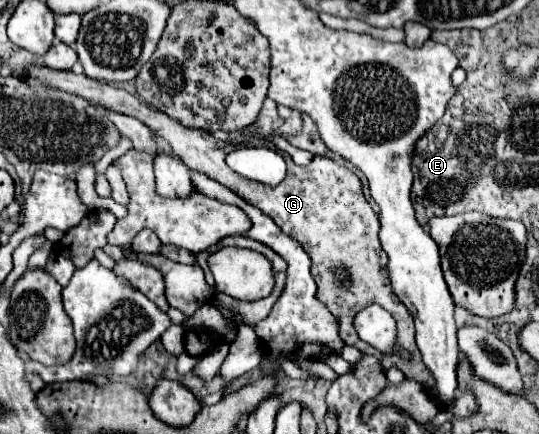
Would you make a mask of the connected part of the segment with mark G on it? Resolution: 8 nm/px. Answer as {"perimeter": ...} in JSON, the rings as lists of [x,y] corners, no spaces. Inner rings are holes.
{"perimeter":[[[32,66],[28,70],[28,76],[34,80],[40,80],[44,86],[82,96],[90,104],[98,102],[110,110],[136,116],[146,126],[150,126],[158,136],[162,136],[162,140],[166,140],[166,144],[182,158],[182,162],[188,168],[198,170],[198,172],[218,180],[220,184],[224,184],[230,190],[236,190],[236,194],[246,198],[246,202],[258,206],[264,214],[274,218],[274,222],[282,228],[282,232],[288,234],[290,238],[294,238],[302,246],[302,250],[306,250],[306,254],[312,258],[312,276],[314,276],[314,282],[318,284],[316,296],[318,296],[318,300],[324,302],[324,306],[330,308],[330,314],[338,320],[340,336],[344,338],[344,342],[358,348],[363,353],[372,354],[385,371],[388,371],[392,366],[399,367],[408,378],[416,378],[418,382],[422,382],[426,386],[426,392],[438,402],[436,392],[434,392],[434,380],[428,374],[428,370],[420,358],[420,352],[416,348],[416,342],[414,342],[412,316],[406,310],[406,306],[400,302],[400,298],[392,292],[390,282],[386,280],[388,254],[382,250],[382,244],[378,240],[378,232],[380,232],[378,214],[366,202],[366,198],[362,194],[360,178],[354,172],[350,172],[346,166],[342,166],[326,156],[314,156],[310,160],[310,164],[298,166],[292,162],[292,158],[288,154],[282,152],[282,156],[288,164],[288,174],[278,186],[268,186],[268,184],[262,184],[256,180],[248,180],[248,178],[240,176],[238,172],[234,172],[232,168],[228,168],[228,164],[224,162],[224,154],[228,154],[232,150],[230,142],[222,142],[206,130],[186,128],[178,120],[170,118],[168,114],[164,114],[160,110],[150,108],[140,98],[128,94],[122,88],[112,88],[106,82],[90,80],[84,74],[52,70],[46,66],[40,66],[40,68]],[[370,304],[380,304],[384,310],[388,310],[394,316],[396,330],[398,330],[398,344],[410,352],[409,362],[404,362],[396,354],[383,356],[377,349],[358,338],[352,322],[354,322],[356,314]]]}

